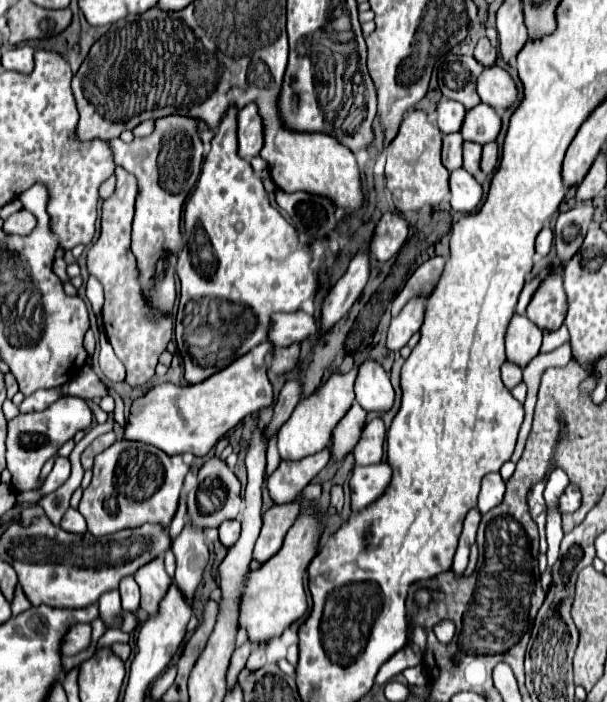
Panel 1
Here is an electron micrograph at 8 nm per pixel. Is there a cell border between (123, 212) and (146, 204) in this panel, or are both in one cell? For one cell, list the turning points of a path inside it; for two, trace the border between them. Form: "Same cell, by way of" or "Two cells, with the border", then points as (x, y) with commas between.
Two cells, with the border (116, 166), (123, 167), (123, 169), (126, 169), (137, 178), (138, 195), (134, 206), (130, 248), (138, 263), (138, 280), (140, 280), (143, 290)

